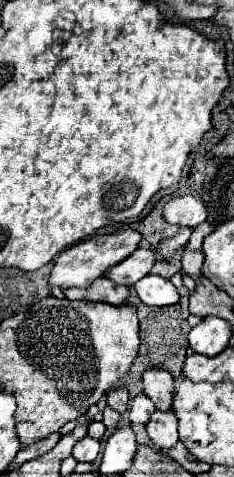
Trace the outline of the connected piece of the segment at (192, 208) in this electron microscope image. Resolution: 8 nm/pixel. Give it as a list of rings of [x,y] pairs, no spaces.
[[[191,194],[179,196],[179,198],[173,198],[171,202],[165,204],[163,218],[169,224],[193,228],[193,226],[199,226],[207,220],[207,206]]]

